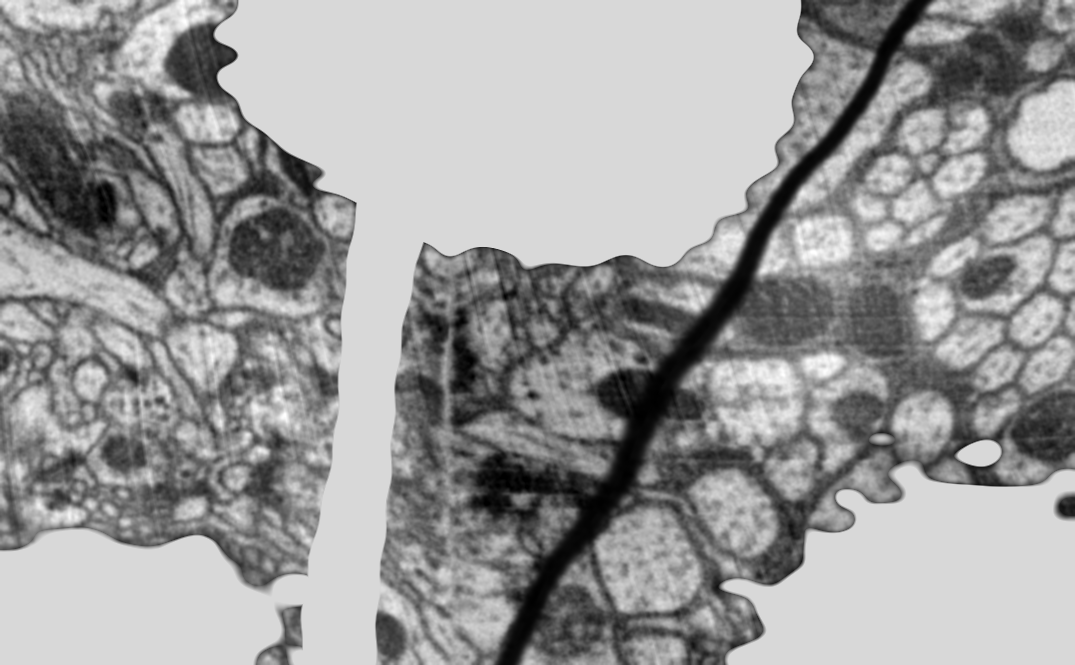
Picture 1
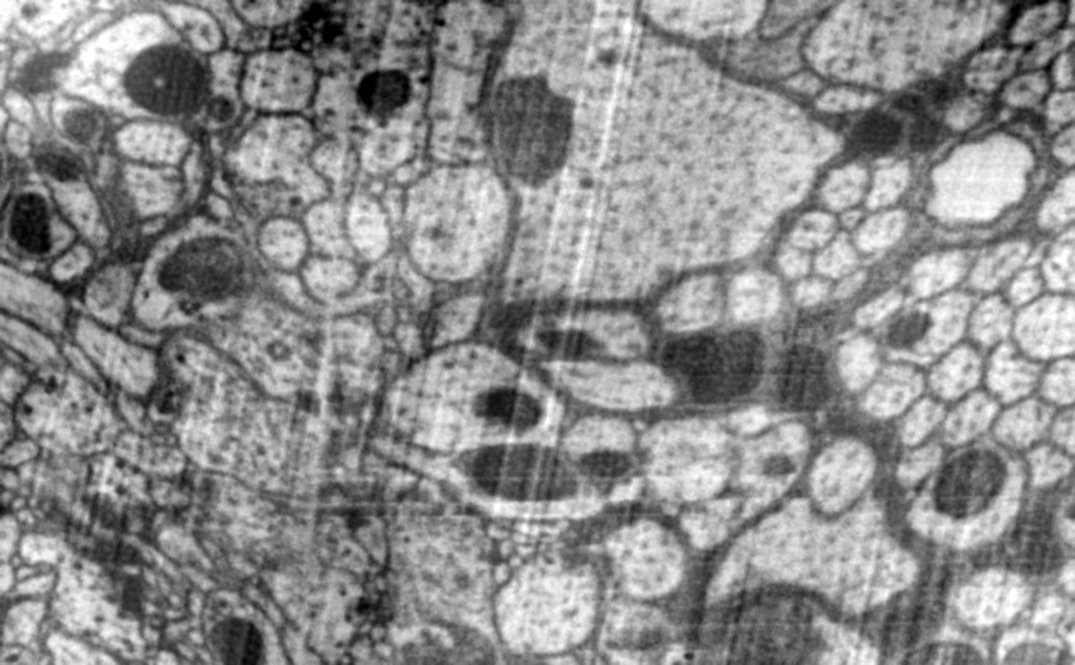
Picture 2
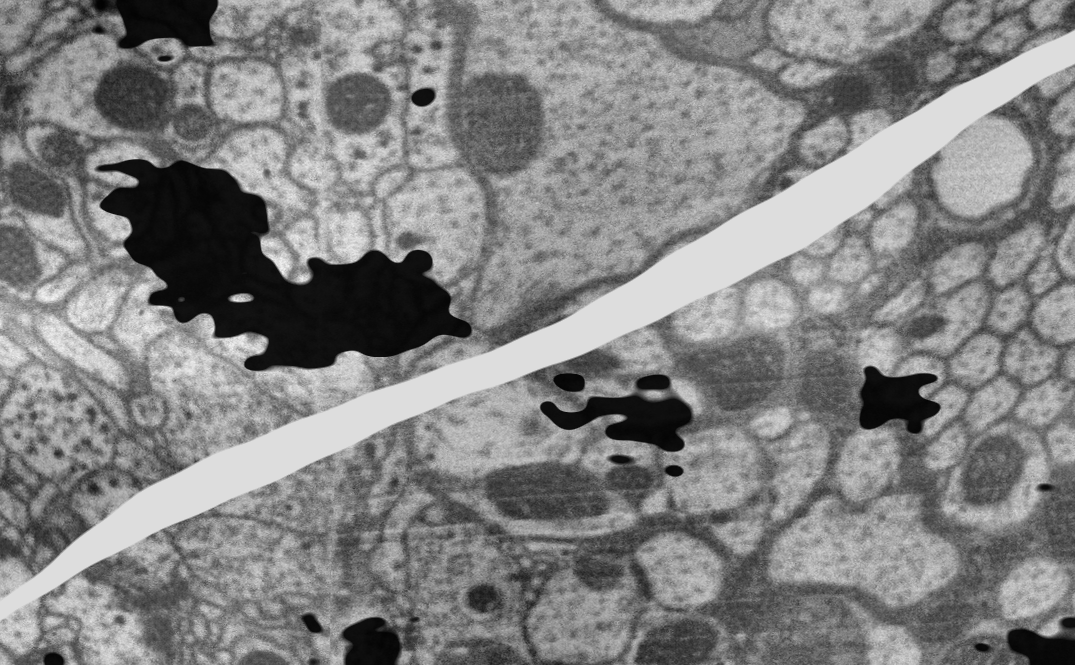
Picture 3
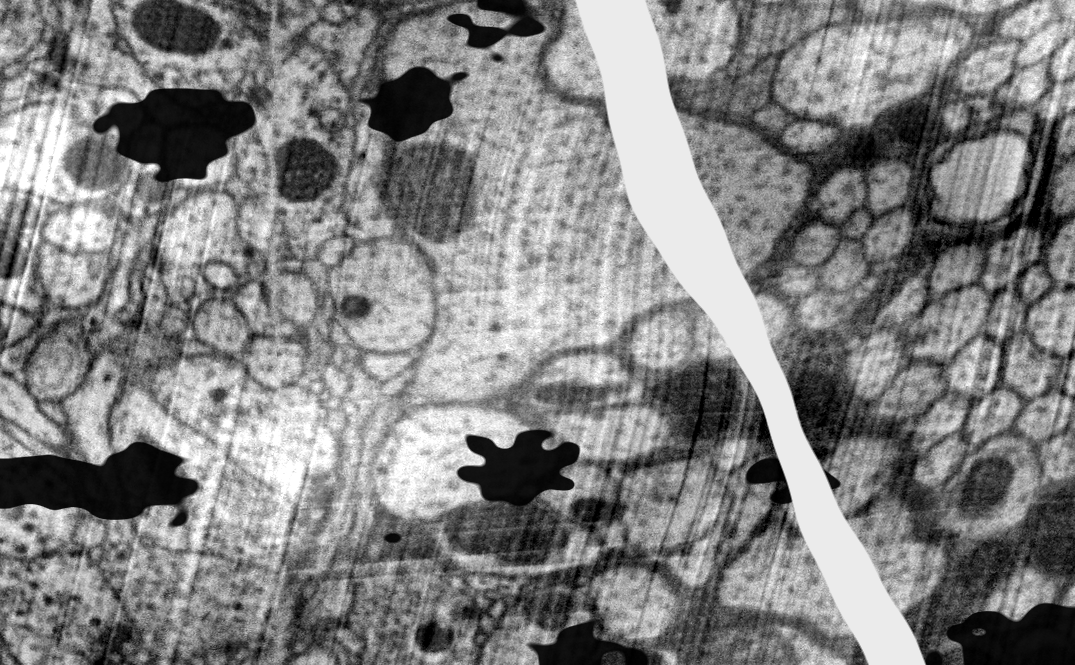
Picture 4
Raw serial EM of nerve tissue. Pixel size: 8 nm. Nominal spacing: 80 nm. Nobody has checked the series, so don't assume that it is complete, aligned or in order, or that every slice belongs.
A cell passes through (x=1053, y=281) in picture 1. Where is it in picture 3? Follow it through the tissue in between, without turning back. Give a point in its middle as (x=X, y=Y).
(x=1013, y=310)

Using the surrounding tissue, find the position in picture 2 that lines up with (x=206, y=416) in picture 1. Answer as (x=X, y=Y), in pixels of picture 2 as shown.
(x=138, y=432)

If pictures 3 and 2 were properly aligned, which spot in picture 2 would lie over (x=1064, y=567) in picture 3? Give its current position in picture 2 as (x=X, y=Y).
(x=1033, y=577)

